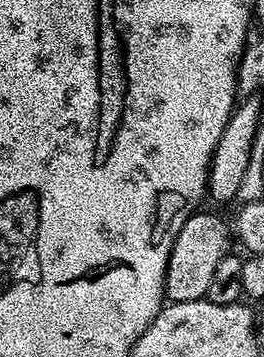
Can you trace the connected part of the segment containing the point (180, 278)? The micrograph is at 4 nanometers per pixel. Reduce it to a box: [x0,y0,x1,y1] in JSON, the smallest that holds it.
[164,211,230,302]

